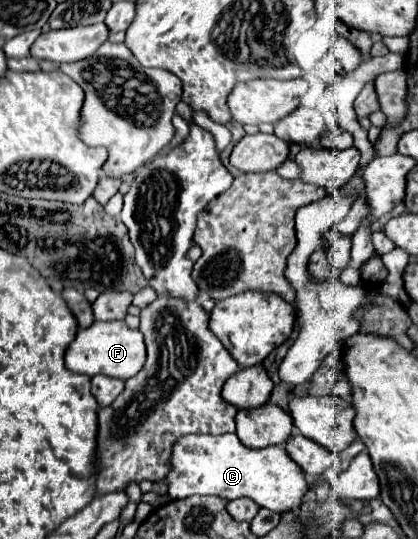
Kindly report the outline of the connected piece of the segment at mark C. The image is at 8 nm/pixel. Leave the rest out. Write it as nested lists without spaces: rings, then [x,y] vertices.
[[[235,433],[227,435],[185,435],[181,443],[175,445],[171,457],[173,471],[167,475],[169,495],[173,499],[185,499],[191,495],[217,495],[221,499],[249,497],[259,507],[275,513],[287,513],[303,505],[309,483],[299,465],[285,453],[283,447],[249,449],[241,445]]]

